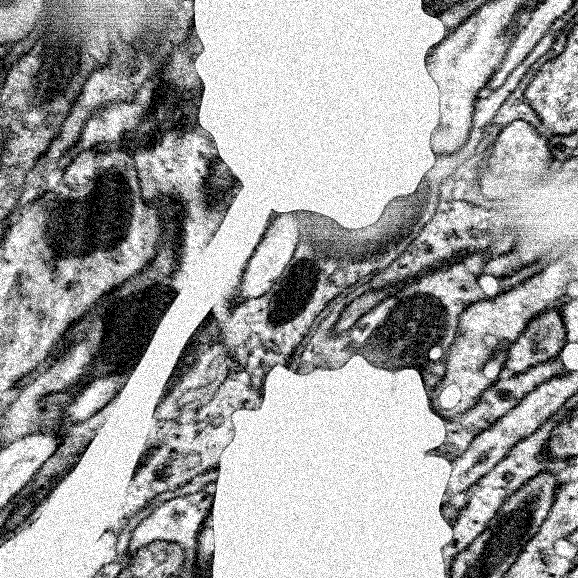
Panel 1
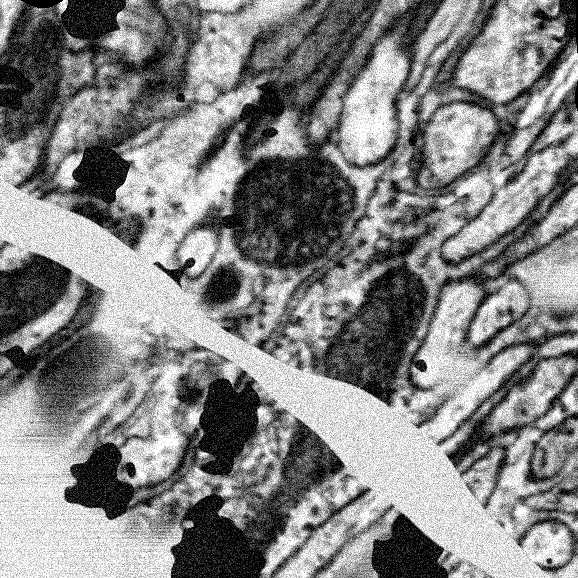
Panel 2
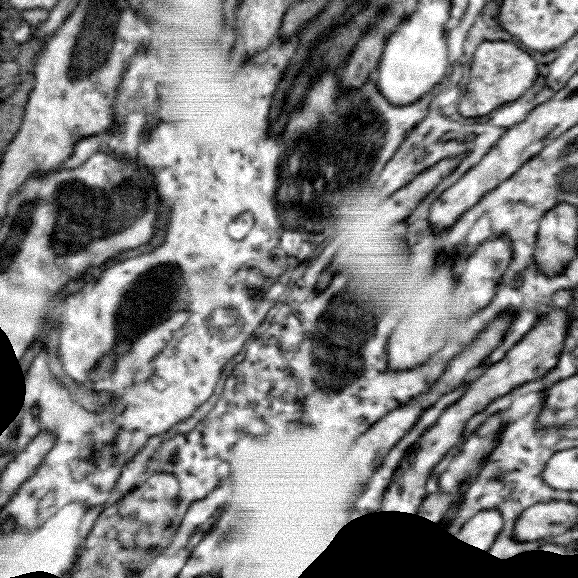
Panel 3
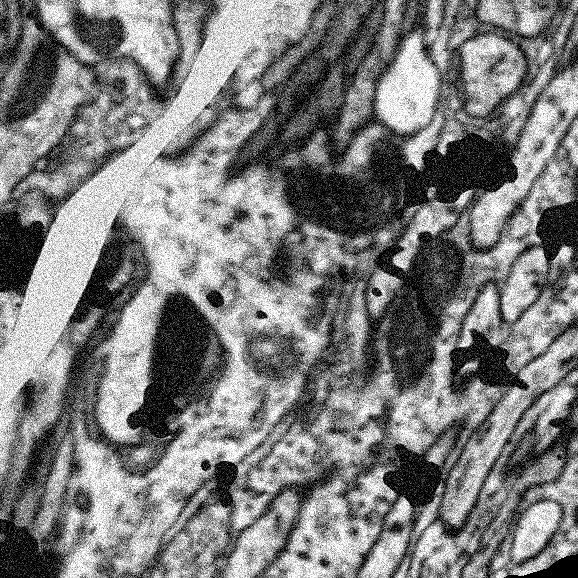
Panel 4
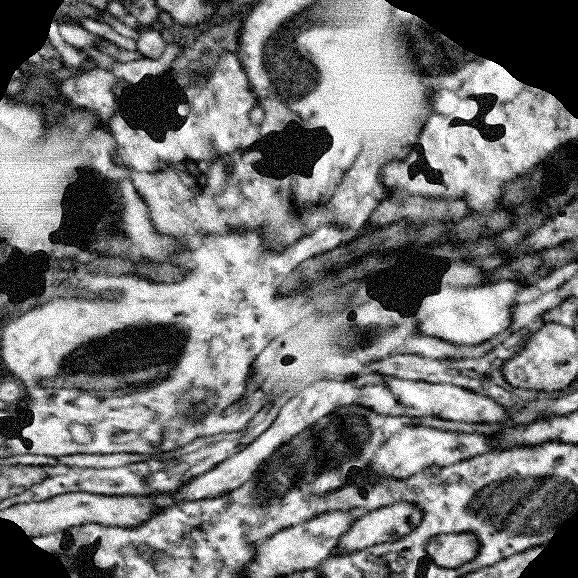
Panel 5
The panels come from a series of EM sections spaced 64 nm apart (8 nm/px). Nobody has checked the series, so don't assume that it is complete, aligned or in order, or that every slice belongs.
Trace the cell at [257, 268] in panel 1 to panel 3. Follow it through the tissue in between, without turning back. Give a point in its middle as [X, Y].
[238, 230]

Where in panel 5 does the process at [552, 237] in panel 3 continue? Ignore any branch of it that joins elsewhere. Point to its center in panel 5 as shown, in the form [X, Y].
[449, 552]

